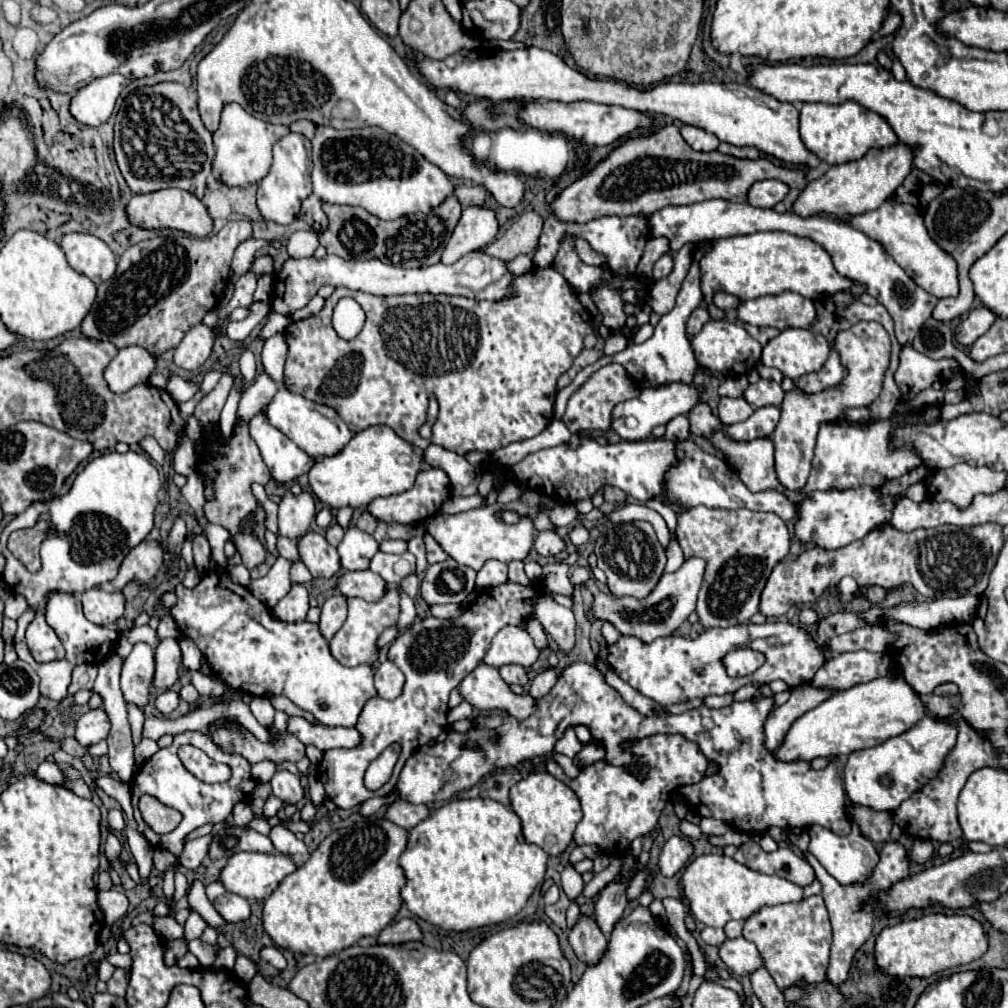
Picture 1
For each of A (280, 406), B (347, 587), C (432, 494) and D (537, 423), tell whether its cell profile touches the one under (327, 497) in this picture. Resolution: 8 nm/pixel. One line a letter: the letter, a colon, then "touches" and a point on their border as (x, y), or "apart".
A: touches (336, 451)
B: apart
C: touches (397, 492)
D: touches (394, 432)

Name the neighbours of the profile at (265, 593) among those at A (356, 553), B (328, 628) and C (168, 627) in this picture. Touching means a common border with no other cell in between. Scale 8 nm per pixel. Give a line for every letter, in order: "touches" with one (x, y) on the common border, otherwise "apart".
A: apart
B: apart
C: apart

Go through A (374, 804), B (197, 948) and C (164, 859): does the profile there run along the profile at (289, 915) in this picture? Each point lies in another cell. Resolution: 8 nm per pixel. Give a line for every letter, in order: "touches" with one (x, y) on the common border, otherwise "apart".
A: touches (369, 815)
B: apart
C: apart

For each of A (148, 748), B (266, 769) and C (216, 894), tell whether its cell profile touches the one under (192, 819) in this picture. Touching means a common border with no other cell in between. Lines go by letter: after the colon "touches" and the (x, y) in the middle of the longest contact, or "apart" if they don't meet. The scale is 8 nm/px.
A: touches (151, 756)
B: touches (251, 774)
C: apart

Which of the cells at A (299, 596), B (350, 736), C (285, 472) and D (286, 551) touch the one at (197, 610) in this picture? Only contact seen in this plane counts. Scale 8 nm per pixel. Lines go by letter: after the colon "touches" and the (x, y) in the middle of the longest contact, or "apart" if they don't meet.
A: touches (291, 621)
B: touches (333, 726)
C: apart
D: apart

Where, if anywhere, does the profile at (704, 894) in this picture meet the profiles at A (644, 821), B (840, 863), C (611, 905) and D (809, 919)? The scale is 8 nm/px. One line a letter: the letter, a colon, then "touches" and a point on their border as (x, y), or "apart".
A: apart
B: apart
C: apart
D: touches (771, 905)

